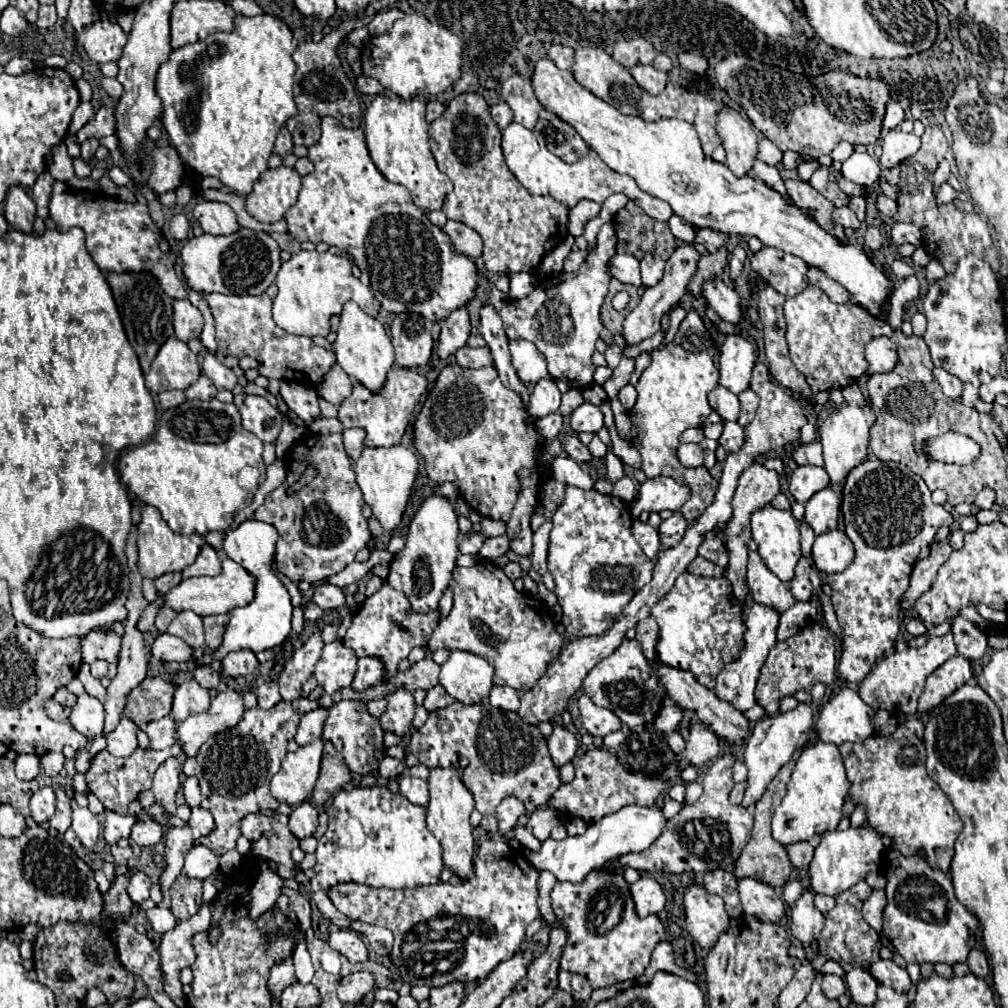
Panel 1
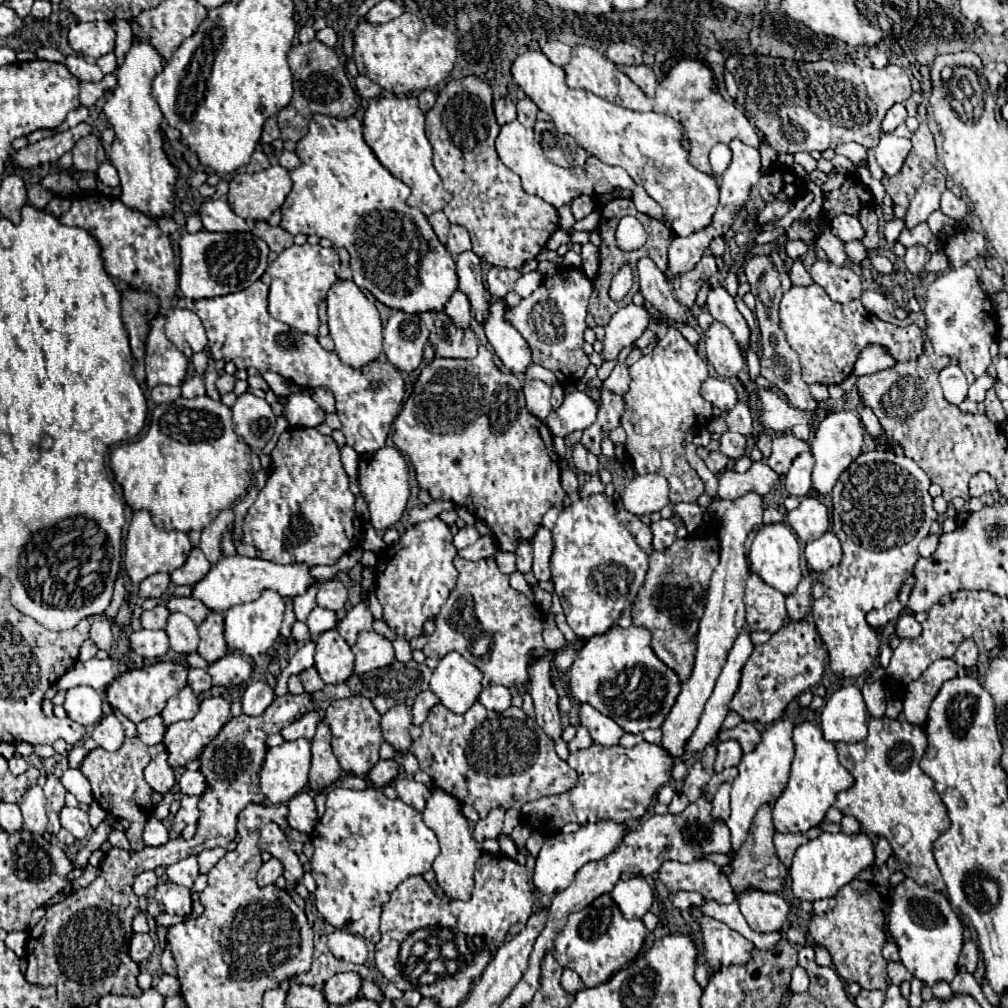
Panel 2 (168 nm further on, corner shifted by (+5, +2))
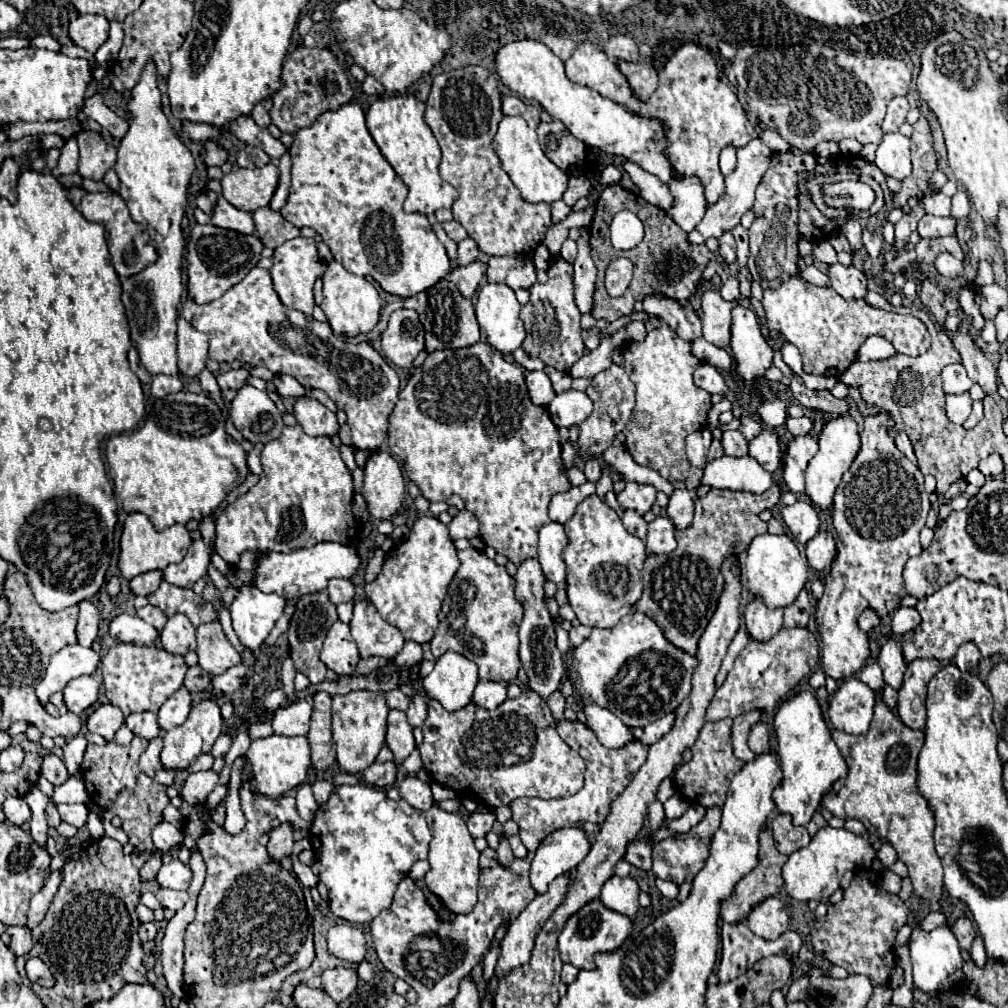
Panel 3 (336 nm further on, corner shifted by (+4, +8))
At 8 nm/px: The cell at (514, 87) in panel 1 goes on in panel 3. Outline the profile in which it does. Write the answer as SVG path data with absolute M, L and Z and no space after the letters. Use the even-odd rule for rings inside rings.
M527 104L527 110L523 112L523 118L527 120L527 124L531 128L537 128L539 124L539 114L541 114L541 108L537 104Z

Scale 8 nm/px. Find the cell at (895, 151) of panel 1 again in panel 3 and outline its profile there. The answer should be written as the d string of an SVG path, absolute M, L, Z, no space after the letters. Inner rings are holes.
M889 132L883 136L877 154L875 154L875 164L877 168L893 176L897 180L903 180L905 176L911 174L911 158L909 158L909 144L911 140L903 136L901 132Z

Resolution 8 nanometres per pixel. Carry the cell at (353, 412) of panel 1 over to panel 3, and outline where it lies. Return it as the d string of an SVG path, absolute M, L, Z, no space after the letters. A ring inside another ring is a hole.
M253 268L239 284L235 284L219 300L213 300L209 304L195 304L191 298L187 298L181 306L181 316L187 322L191 322L199 332L205 332L209 336L209 358L211 360L229 362L229 364L239 360L241 364L249 364L249 366L265 366L273 374L295 376L305 388L323 390L337 404L337 408L345 410L347 424L353 434L353 448L377 450L387 438L389 414L393 412L397 404L397 394L399 394L397 372L387 364L387 360L371 344L341 342L333 334L329 324L317 322L297 310L285 308L273 290L271 274L267 270Z

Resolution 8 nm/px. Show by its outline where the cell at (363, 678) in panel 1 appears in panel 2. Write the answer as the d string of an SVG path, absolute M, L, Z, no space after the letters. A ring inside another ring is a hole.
M360 632L356 644L352 646L352 652L356 654L356 666L354 666L356 674L390 666L396 660L392 642L378 632Z

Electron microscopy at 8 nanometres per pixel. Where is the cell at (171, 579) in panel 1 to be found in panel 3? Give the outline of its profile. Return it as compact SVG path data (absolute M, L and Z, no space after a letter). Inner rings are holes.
M151 570L151 572L135 576L129 582L129 586L131 586L133 594L137 594L137 596L149 596L151 592L155 592L155 588L159 588L161 580L163 580L163 572L161 570Z

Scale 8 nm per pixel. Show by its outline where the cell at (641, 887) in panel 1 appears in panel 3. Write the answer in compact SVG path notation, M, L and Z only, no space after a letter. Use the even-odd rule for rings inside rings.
M611 876L603 888L601 888L601 902L619 912L619 914L625 914L625 916L635 916L637 910L639 910L639 884L635 878L631 876L625 876L625 878L619 878L619 876Z

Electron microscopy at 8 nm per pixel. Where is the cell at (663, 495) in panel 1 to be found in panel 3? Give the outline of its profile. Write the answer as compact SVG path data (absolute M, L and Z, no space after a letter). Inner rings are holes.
M627 482L625 490L621 494L617 494L617 500L619 500L621 508L633 508L639 514L645 514L655 504L655 496L657 496L655 486Z

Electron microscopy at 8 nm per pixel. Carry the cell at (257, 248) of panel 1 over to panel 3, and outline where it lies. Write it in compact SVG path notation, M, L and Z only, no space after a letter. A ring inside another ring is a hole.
M195 224L191 228L191 236L189 236L189 244L187 244L187 290L189 290L189 298L193 298L197 304L207 304L213 302L217 298L221 298L231 286L239 284L247 272L251 272L251 268L257 266L257 262L261 260L261 252L263 252L263 244L255 234L243 234L239 236L239 232L235 230L225 230L225 228L217 228L211 224Z

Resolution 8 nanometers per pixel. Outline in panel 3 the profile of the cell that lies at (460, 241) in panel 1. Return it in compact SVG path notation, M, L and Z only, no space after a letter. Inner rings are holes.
M451 220L451 222L445 222L445 224L443 224L443 228L445 228L447 236L449 236L453 242L461 242L463 238L467 238L467 232L465 232L465 228L463 228L459 222L455 222L455 220Z

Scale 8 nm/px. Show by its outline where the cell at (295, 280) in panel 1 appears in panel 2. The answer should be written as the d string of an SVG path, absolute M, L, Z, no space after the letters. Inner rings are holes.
M302 244L302 246L290 246L286 248L270 266L268 272L272 276L270 284L270 294L268 294L268 304L270 304L270 314L306 334L318 334L318 302L326 298L326 290L338 282L336 270L340 266L338 254L334 248L322 248L320 244Z

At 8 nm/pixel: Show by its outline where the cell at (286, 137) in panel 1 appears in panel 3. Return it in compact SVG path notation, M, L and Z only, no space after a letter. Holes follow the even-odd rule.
M259 102L253 112L251 112L251 118L261 126L261 128L267 128L271 124L271 116L269 116L269 110L271 110L271 102Z

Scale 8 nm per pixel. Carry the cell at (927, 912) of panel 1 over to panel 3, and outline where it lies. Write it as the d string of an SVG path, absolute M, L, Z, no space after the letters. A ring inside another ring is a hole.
M915 918L913 922L913 932L909 938L909 952L911 952L911 964L913 964L913 980L915 986L927 994L935 994L941 990L951 990L957 988L963 980L963 958L961 950L957 944L955 934L951 932L951 926L939 926L935 930L925 932L921 928L923 918Z

